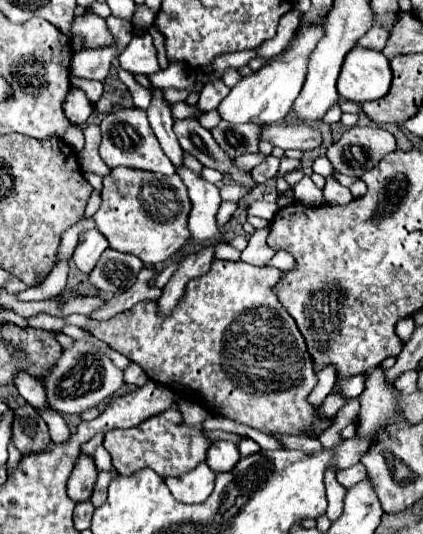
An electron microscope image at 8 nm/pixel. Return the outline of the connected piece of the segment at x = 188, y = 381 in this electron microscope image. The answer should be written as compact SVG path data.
M215 259L209 273L189 281L183 299L163 321L165 325L157 325L157 317L153 317L153 301L141 301L129 311L117 313L105 321L95 321L77 313L63 318L40 313L27 321L31 327L52 331L61 331L63 325L89 329L97 339L109 343L127 359L133 359L137 365L141 365L153 381L173 389L173 393L177 393L181 399L205 407L213 415L229 417L273 437L309 435L313 425L327 417L319 417L319 407L307 401L317 383L317 375L313 369L313 357L307 351L305 339L295 319L285 311L285 307L281 307L273 291L275 283L281 279L283 271L277 267L255 267L243 261L231 263Z

